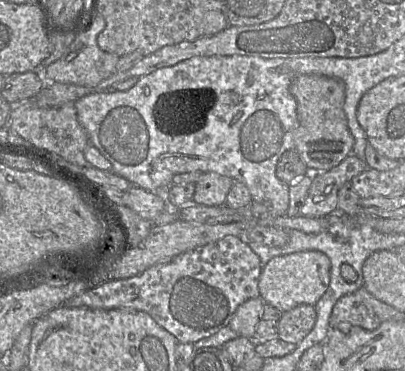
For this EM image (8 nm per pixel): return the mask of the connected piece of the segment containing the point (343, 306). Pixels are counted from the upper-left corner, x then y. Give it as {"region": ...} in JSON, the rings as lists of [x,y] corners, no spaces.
{"region":[[[354,293],[339,298],[329,318],[330,329],[338,328],[345,333],[348,333],[352,326],[373,331],[380,323],[376,317],[368,313],[366,306],[357,300]]]}

